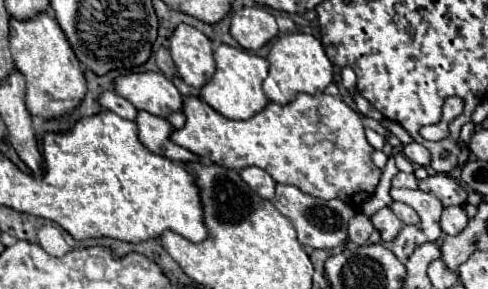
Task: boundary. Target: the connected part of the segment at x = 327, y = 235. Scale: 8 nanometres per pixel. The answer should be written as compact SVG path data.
M276 185L276 197L274 197L274 207L292 221L292 225L298 231L298 241L304 247L314 247L314 249L336 249L346 243L348 239L348 221L356 215L350 205L346 205L340 199L316 199L306 193L302 193L294 185Z

